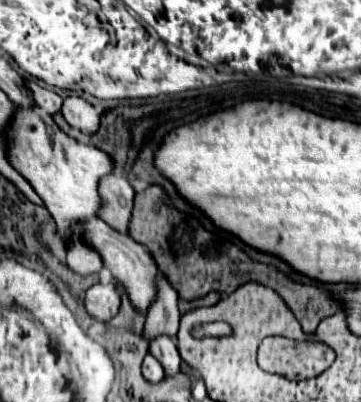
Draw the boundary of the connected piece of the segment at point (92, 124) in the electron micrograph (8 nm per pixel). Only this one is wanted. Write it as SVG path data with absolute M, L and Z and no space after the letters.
M81 96L65 98L65 102L63 102L63 118L69 122L69 126L77 128L79 132L87 134L89 138L93 138L99 132L99 126L101 126L97 110Z

